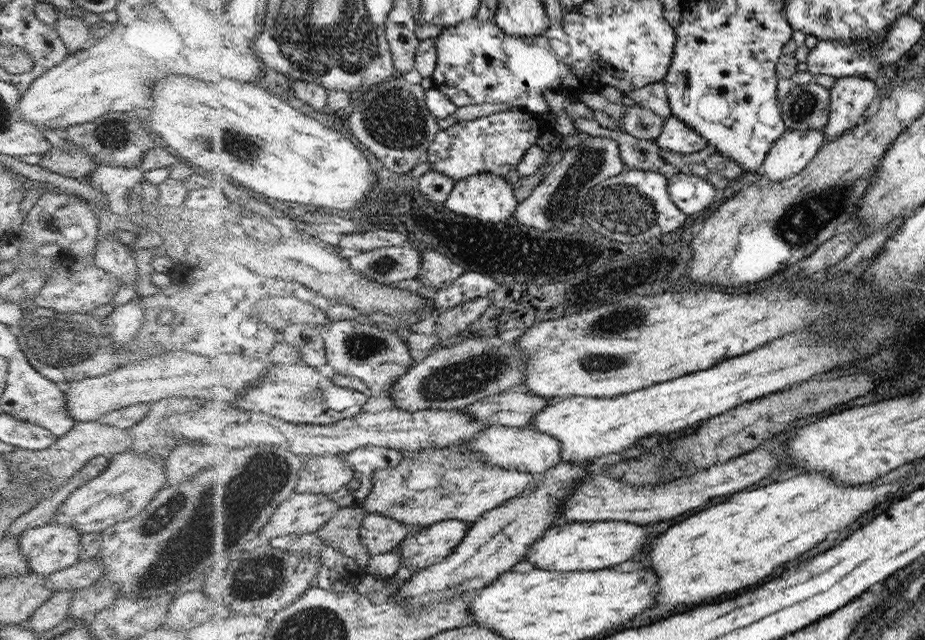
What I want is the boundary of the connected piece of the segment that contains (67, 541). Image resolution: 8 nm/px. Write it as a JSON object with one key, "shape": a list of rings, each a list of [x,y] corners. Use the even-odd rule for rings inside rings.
{"shape":[[[52,521],[25,530],[18,546],[31,572],[47,577],[79,560],[81,536],[77,528]]]}

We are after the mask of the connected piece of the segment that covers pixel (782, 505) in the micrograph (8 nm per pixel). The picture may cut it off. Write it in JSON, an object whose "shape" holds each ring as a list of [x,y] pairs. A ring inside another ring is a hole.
{"shape":[[[802,473],[791,479],[740,491],[730,502],[716,504],[696,516],[668,528],[646,552],[644,564],[658,574],[658,606],[688,606],[712,600],[738,588],[756,584],[784,562],[812,550],[832,532],[856,524],[866,512],[886,502],[886,496],[902,488],[900,480],[876,480],[875,484],[850,486],[835,482],[832,474]]]}

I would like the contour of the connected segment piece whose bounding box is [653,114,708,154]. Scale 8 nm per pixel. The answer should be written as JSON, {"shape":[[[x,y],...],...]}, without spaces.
{"shape":[[[672,114],[664,119],[663,129],[653,141],[661,149],[680,152],[680,154],[700,152],[708,146],[704,136],[694,132],[688,124],[684,124]]]}

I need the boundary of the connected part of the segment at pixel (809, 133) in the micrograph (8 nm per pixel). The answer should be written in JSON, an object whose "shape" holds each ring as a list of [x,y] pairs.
{"shape":[[[789,130],[773,144],[773,148],[766,155],[762,166],[762,175],[772,182],[787,180],[796,177],[796,174],[802,172],[806,165],[818,154],[818,151],[825,144],[825,130]]]}

